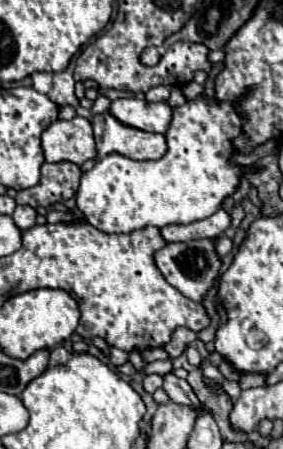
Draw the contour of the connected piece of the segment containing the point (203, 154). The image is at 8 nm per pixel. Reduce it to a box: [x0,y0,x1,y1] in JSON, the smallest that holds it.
[75,98,243,232]

